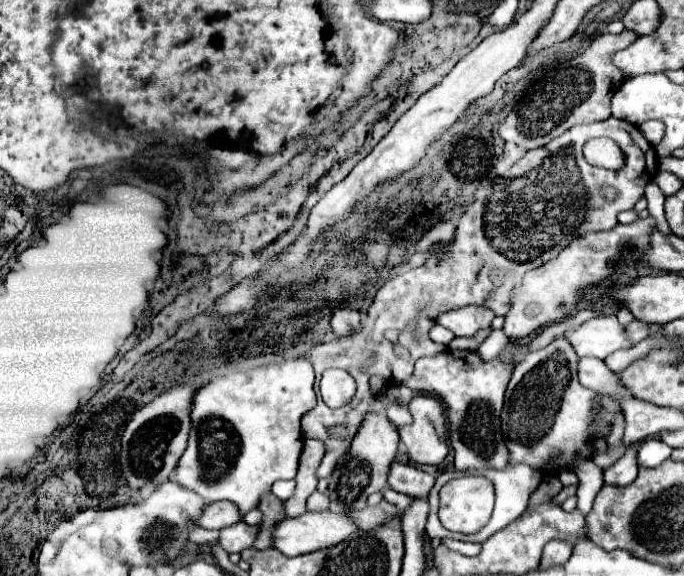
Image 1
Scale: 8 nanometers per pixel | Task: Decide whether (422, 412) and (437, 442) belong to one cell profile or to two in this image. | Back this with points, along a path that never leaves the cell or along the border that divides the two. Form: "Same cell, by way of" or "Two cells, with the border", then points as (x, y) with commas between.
Same cell, by way of (433, 442)

